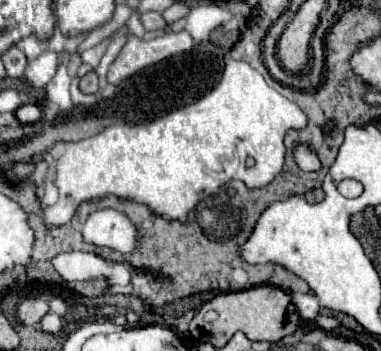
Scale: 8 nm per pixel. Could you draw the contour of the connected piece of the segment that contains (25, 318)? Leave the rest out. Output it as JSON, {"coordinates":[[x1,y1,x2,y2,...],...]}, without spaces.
{"coordinates":[[23,299,17,309,17,319,23,325,37,325,49,311,49,303,43,299]]}

